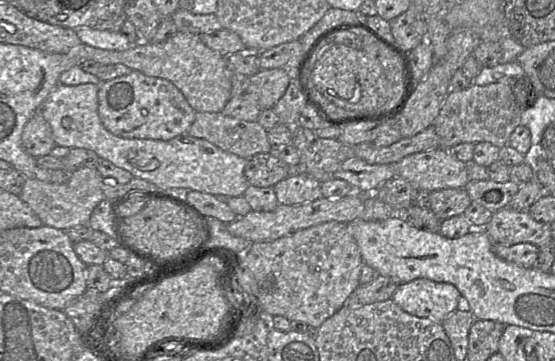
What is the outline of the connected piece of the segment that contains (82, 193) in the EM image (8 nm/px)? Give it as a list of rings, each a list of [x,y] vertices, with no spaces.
[[[79,168],[71,172],[65,183],[49,183],[27,179],[19,198],[39,217],[43,225],[60,230],[87,225],[95,207],[105,199],[101,189],[102,176],[97,168]]]

